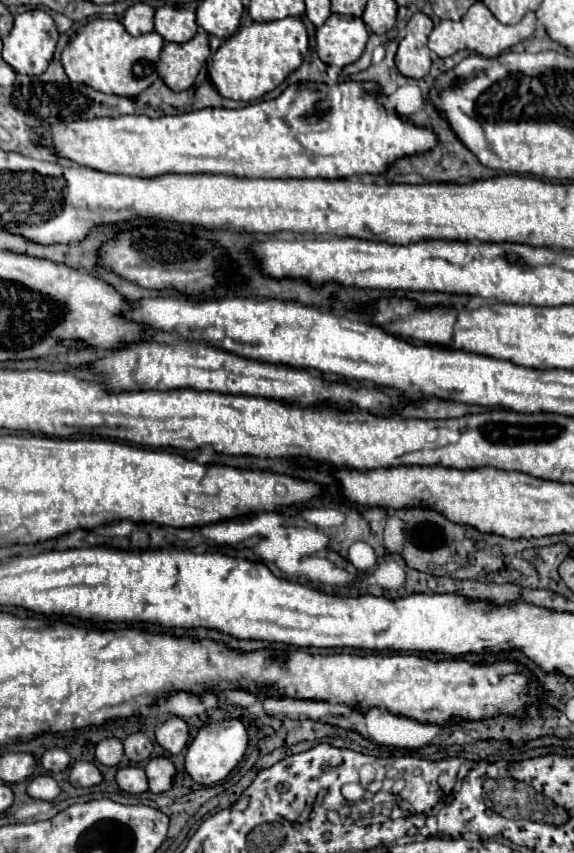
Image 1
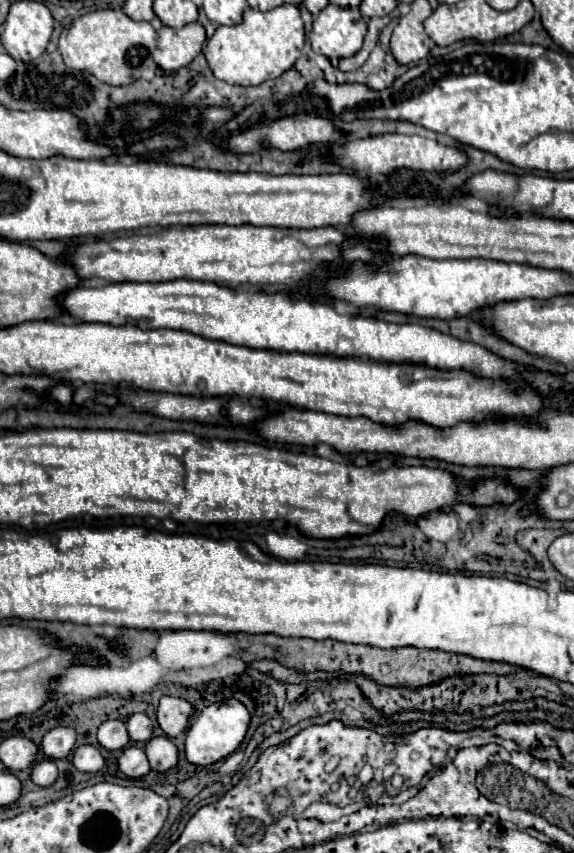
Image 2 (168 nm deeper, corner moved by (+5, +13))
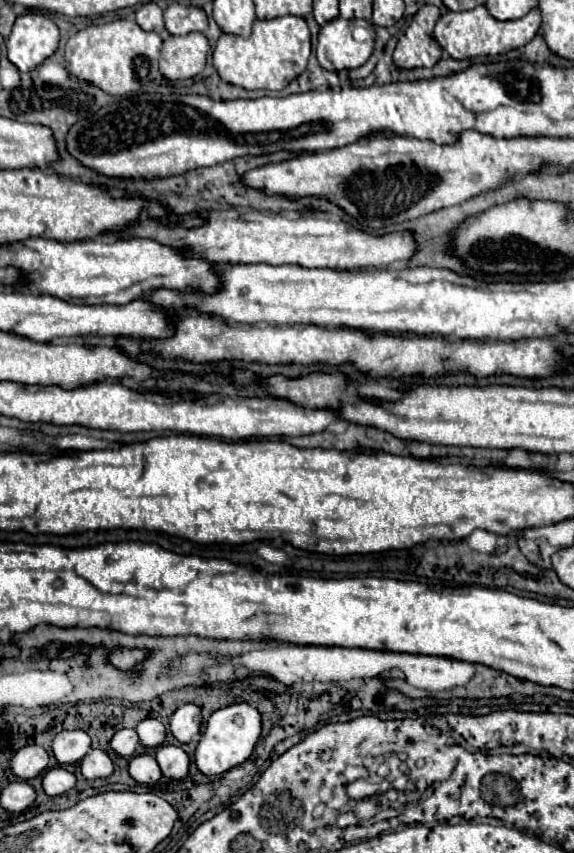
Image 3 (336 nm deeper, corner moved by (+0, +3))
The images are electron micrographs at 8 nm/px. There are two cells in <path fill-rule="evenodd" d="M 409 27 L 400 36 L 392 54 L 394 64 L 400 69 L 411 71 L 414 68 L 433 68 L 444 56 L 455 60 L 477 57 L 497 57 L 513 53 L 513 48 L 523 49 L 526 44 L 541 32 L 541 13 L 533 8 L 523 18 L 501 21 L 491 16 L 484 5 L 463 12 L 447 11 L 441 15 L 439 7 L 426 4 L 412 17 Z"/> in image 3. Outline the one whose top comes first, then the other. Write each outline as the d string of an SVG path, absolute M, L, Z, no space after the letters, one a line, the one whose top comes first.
M426 4L412 17L392 54L397 67L411 71L414 68L433 68L440 62L444 54L434 37L434 27L440 16L438 6Z
M484 5L463 12L447 11L440 16L434 27L434 37L441 46L443 54L455 60L475 59L477 57L497 57L513 53L513 48L523 49L526 44L541 32L541 13L538 7L533 8L523 18L501 21L491 16Z

